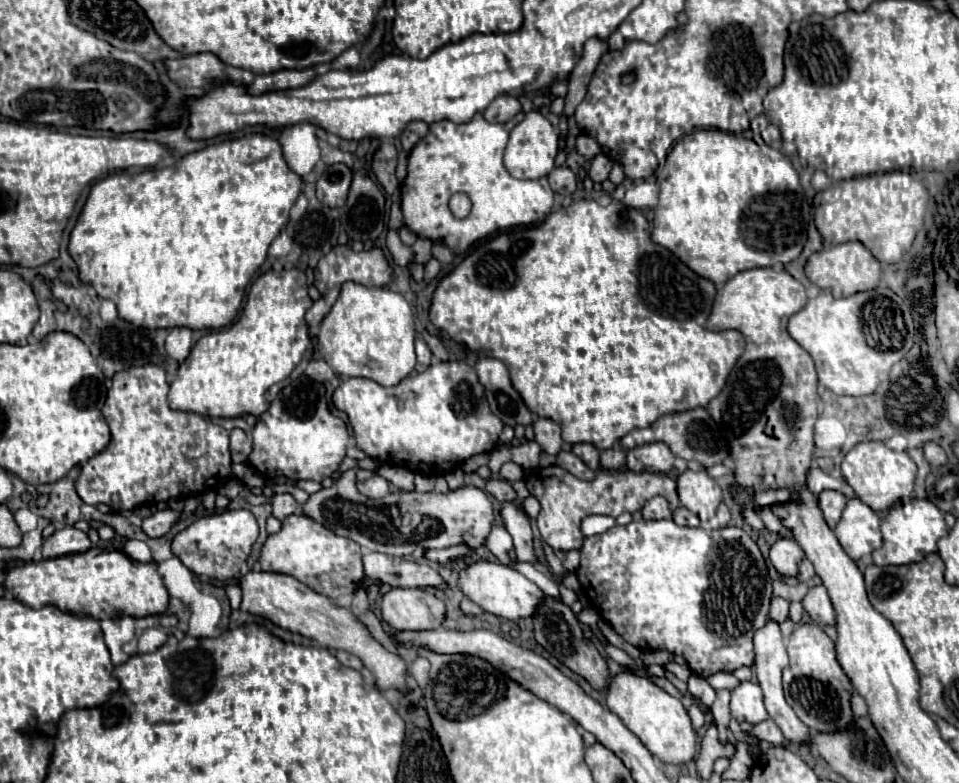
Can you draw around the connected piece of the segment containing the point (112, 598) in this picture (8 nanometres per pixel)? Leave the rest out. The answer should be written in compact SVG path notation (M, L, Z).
M91 548L87 552L67 554L41 562L7 562L3 588L19 602L31 608L43 608L53 604L63 612L89 616L95 620L117 616L151 616L163 614L169 604L169 594L161 576L155 570L155 562L135 562L123 552L103 552Z

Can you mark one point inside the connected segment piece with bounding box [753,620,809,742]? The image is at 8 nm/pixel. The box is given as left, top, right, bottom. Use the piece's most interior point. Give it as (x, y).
(770, 657)

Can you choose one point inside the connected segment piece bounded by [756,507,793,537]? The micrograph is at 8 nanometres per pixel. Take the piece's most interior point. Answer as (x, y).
(772, 523)

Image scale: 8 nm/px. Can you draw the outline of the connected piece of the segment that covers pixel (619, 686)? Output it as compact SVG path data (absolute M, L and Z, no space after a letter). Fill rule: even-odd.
M631 672L617 674L607 692L607 706L659 762L685 764L697 758L697 734L687 710L677 698L651 684L647 678L639 678Z

